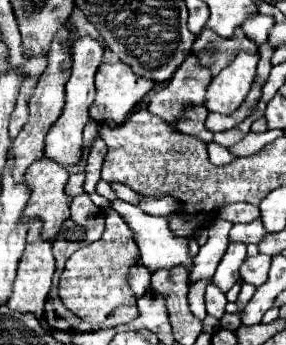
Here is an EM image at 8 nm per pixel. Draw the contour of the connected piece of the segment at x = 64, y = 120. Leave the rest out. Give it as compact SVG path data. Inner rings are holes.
M90 35L78 37L72 43L72 75L68 79L68 91L66 91L66 105L60 113L60 117L56 119L56 123L52 125L52 129L46 135L46 157L52 157L54 161L58 161L60 165L74 165L78 163L80 155L82 155L82 129L84 125L90 121L88 109L94 101L94 73L98 69L98 65L102 63L106 53L106 47L102 45L100 39L94 39Z

